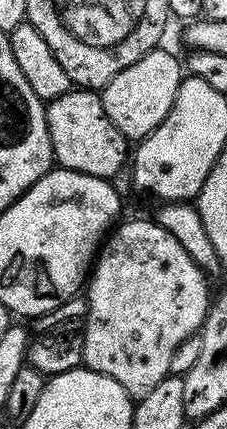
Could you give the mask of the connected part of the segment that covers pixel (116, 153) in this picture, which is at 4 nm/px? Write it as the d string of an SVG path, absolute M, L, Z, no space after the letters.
M71 87L67 93L57 97L55 101L46 105L46 126L50 132L50 146L54 152L54 161L63 169L71 169L84 175L114 179L114 176L122 169L122 164L127 164L128 139L108 119L108 115L102 106L102 98L95 90Z

